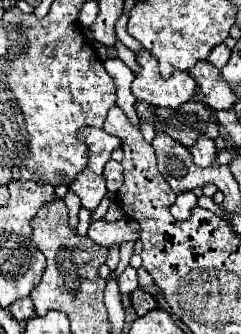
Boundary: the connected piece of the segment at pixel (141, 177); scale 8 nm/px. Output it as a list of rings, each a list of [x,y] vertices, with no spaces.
[[[113,106],[107,114],[107,120],[103,124],[103,130],[107,134],[113,134],[117,138],[121,138],[121,148],[125,152],[123,158],[123,174],[125,174],[125,182],[117,192],[117,202],[123,208],[125,216],[129,220],[135,222],[151,222],[151,218],[159,218],[159,214],[171,214],[169,208],[175,204],[177,194],[171,190],[171,186],[167,186],[165,178],[159,174],[157,170],[157,158],[155,158],[155,150],[149,142],[145,142],[141,130],[137,126],[131,126],[127,116],[123,114],[123,110],[119,106]]]

